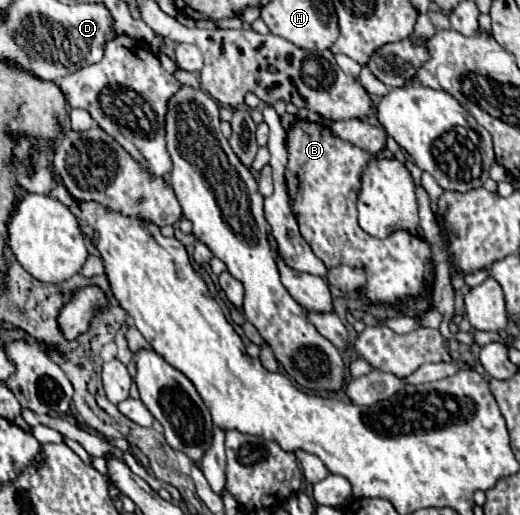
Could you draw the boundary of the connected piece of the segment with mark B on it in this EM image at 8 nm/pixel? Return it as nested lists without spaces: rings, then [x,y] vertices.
[[[297,120],[287,132],[287,150],[287,190],[301,234],[313,254],[327,268],[339,264],[363,268],[367,272],[365,296],[373,304],[391,306],[399,298],[421,294],[435,274],[429,244],[403,230],[381,240],[357,224],[355,202],[361,188],[359,172],[369,162],[369,154],[357,146],[349,146],[345,140],[333,138],[327,126],[307,120]]]

